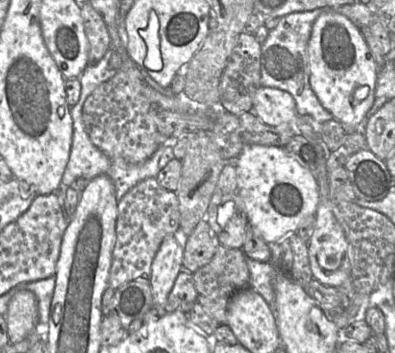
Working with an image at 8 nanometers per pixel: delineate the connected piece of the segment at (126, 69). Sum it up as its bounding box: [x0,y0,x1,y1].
[82,22,159,163]

